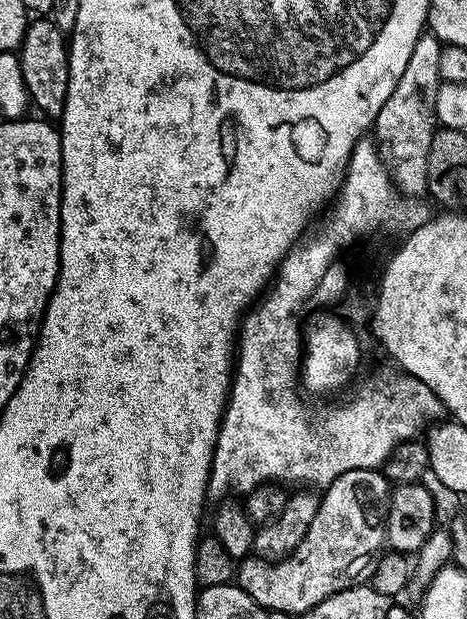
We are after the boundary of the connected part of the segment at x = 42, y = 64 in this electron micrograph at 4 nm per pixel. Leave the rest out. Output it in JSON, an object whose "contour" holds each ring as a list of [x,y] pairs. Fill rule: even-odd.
{"contour":[[[34,18],[29,21],[20,51],[18,61],[24,74],[24,84],[30,95],[30,103],[46,118],[62,116],[64,102],[70,98],[72,73],[70,71],[70,50],[67,33],[54,25],[49,18]]]}

